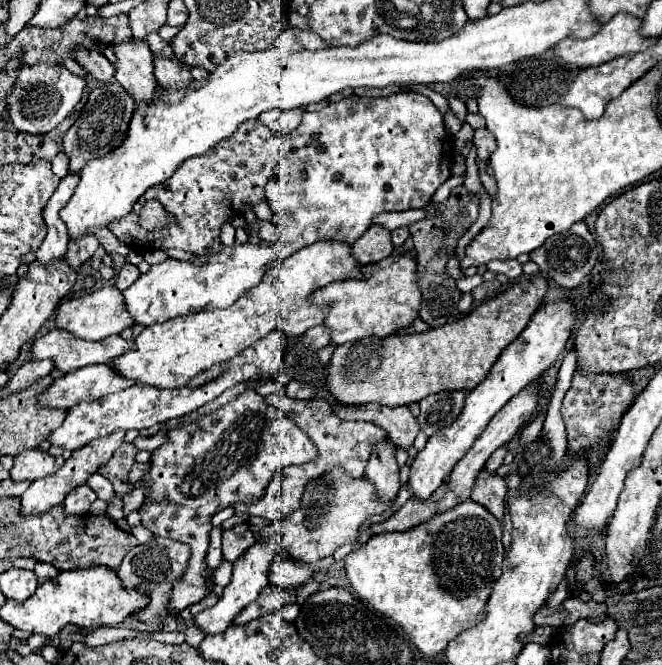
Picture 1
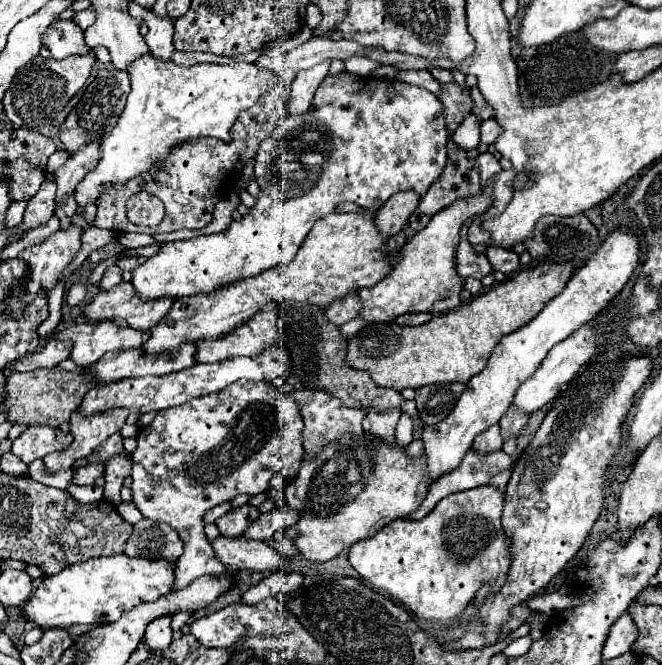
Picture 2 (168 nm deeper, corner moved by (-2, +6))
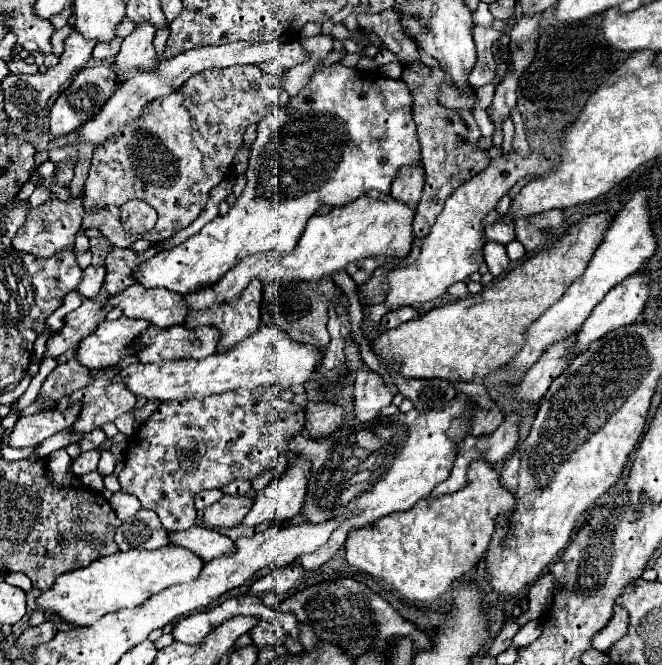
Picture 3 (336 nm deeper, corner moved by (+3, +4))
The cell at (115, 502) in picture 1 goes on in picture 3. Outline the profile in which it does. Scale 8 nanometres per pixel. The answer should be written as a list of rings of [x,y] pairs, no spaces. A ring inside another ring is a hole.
[[[103,450],[103,452],[101,452],[101,460],[99,460],[99,468],[97,468],[97,470],[99,470],[103,476],[107,476],[107,474],[113,472],[113,468],[115,468],[115,460],[113,460],[111,452],[109,452],[109,450]]]

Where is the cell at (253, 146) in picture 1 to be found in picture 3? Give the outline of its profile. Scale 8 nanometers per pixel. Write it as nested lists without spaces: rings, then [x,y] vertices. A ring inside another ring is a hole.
[[[229,66],[229,68],[211,68],[191,76],[179,90],[169,96],[151,100],[139,118],[129,120],[119,128],[117,136],[105,140],[93,154],[89,178],[85,182],[85,228],[97,228],[113,246],[129,248],[135,240],[145,238],[151,244],[175,236],[181,228],[189,226],[209,200],[211,188],[215,188],[231,170],[233,156],[243,144],[243,134],[249,124],[263,120],[273,108],[285,106],[289,100],[283,80],[279,76],[263,72],[259,66]],[[129,198],[145,200],[159,214],[157,224],[151,232],[143,235],[127,234],[119,220],[119,208]]]

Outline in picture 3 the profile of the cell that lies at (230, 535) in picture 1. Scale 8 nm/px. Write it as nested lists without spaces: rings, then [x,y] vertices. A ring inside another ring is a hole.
[[[229,496],[223,498],[203,510],[203,520],[209,526],[237,526],[241,524],[243,516],[249,512],[253,500],[249,496]]]

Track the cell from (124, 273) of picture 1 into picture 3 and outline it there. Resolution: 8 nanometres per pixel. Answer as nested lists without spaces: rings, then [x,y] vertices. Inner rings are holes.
[[[87,266],[83,270],[83,278],[81,278],[79,286],[75,288],[75,292],[81,294],[83,298],[97,296],[101,286],[103,286],[103,280],[105,280],[105,268],[103,266]]]

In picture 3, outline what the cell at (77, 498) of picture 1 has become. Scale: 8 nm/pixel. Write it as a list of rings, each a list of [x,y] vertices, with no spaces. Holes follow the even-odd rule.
[[[89,450],[89,452],[81,452],[75,460],[73,460],[73,474],[75,476],[83,476],[87,472],[97,470],[97,462],[99,462],[99,450]]]

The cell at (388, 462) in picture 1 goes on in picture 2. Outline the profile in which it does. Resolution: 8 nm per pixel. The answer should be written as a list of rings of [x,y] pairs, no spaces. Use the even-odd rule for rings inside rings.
[[[368,410],[366,418],[362,422],[364,432],[370,432],[372,436],[380,438],[384,444],[388,444],[390,448],[396,446],[396,426],[400,420],[400,410],[388,410],[388,412],[376,412],[376,410]]]

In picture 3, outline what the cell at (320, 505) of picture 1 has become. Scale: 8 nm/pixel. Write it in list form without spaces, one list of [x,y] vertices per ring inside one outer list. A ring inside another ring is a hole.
[[[453,398],[441,410],[411,410],[393,416],[379,416],[371,422],[355,422],[333,432],[323,440],[309,440],[297,432],[289,438],[289,450],[311,458],[311,478],[307,488],[305,512],[309,522],[325,522],[337,516],[345,520],[333,530],[323,548],[301,556],[305,570],[315,570],[325,564],[343,544],[351,528],[371,524],[387,514],[413,508],[421,498],[427,498],[437,484],[447,480],[457,446],[447,436],[451,420],[463,416],[469,408],[469,398]]]

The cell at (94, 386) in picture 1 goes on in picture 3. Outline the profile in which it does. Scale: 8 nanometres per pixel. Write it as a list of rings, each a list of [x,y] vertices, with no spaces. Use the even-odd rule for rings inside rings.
[[[149,326],[137,344],[143,344],[137,352],[137,358],[147,362],[175,360],[175,358],[207,358],[217,352],[221,332],[215,326]]]

